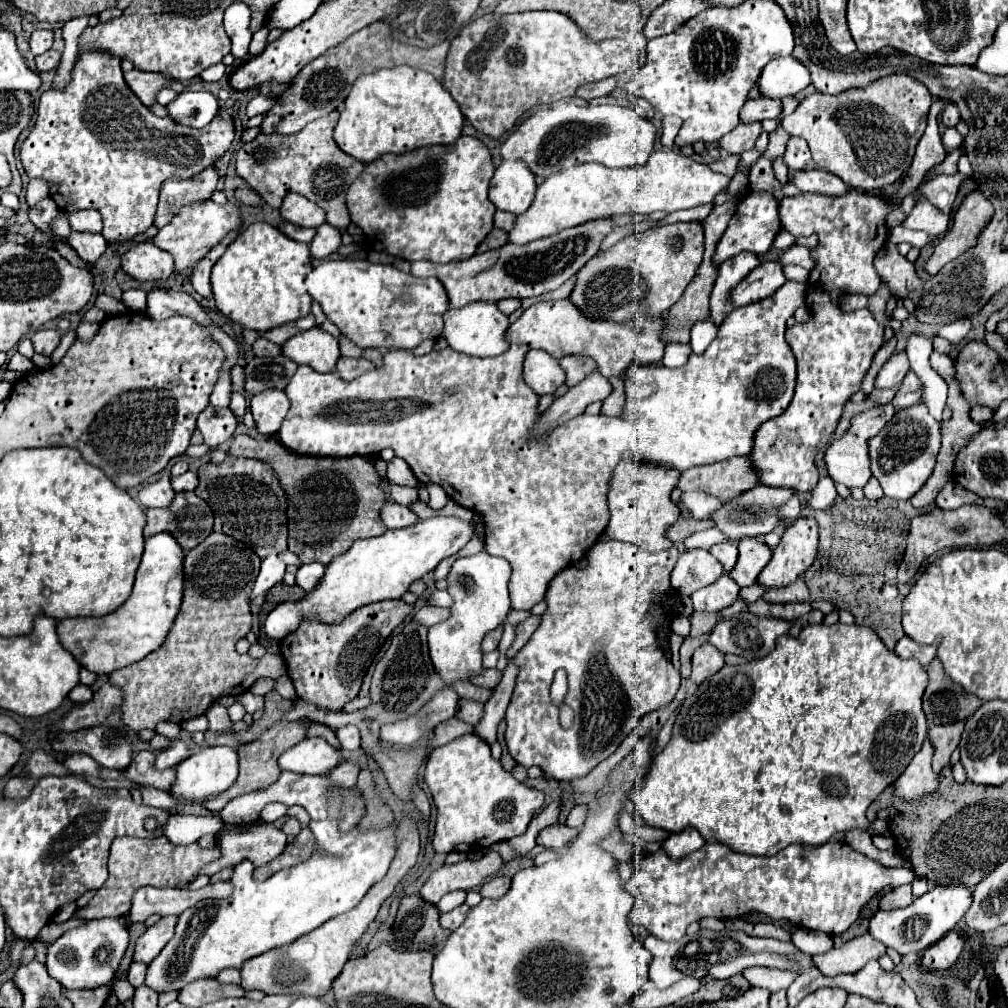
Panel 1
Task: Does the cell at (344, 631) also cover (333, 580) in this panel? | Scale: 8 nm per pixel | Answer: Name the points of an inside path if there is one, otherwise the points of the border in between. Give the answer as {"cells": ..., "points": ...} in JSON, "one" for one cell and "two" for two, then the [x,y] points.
{"cells":"two","points":[[314,619],[316,621],[336,624],[344,621],[350,613],[353,613],[353,610],[361,609],[361,606],[367,605]]}

